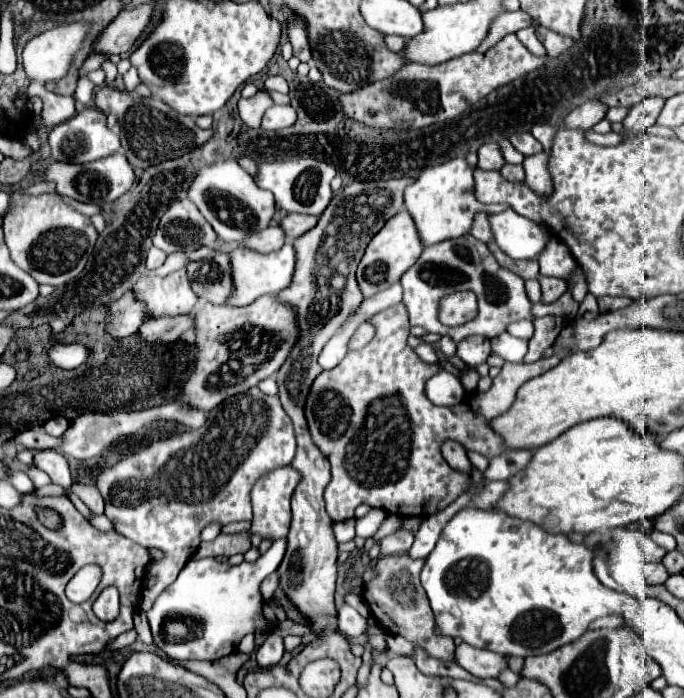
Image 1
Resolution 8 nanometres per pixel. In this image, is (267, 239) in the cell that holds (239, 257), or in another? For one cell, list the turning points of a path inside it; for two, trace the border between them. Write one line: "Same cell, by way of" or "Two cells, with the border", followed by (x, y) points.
Two cells, with the border (242, 244), (261, 253), (270, 253), (280, 250), (286, 244), (287, 239)

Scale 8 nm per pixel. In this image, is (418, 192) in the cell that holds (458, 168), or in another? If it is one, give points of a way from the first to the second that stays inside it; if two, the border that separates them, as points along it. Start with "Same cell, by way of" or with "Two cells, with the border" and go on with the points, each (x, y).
Same cell, by way of (457, 176), (440, 188)

